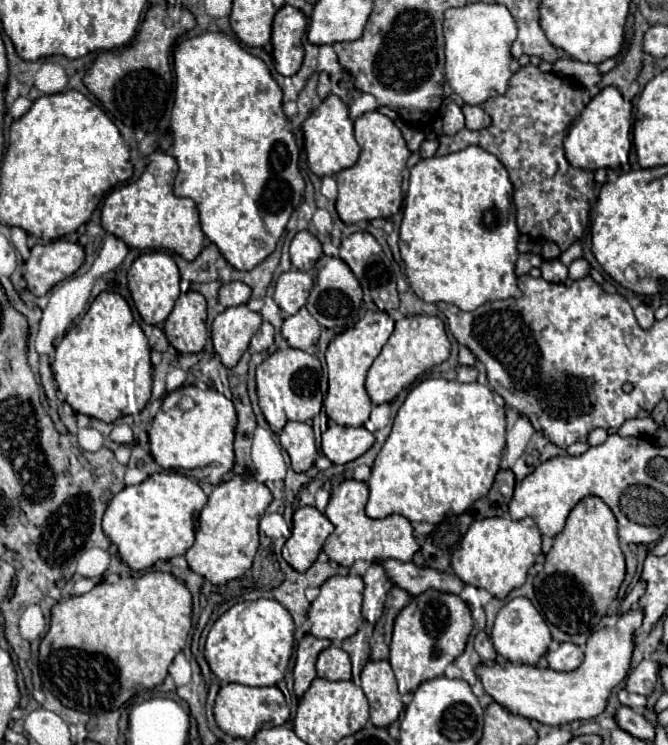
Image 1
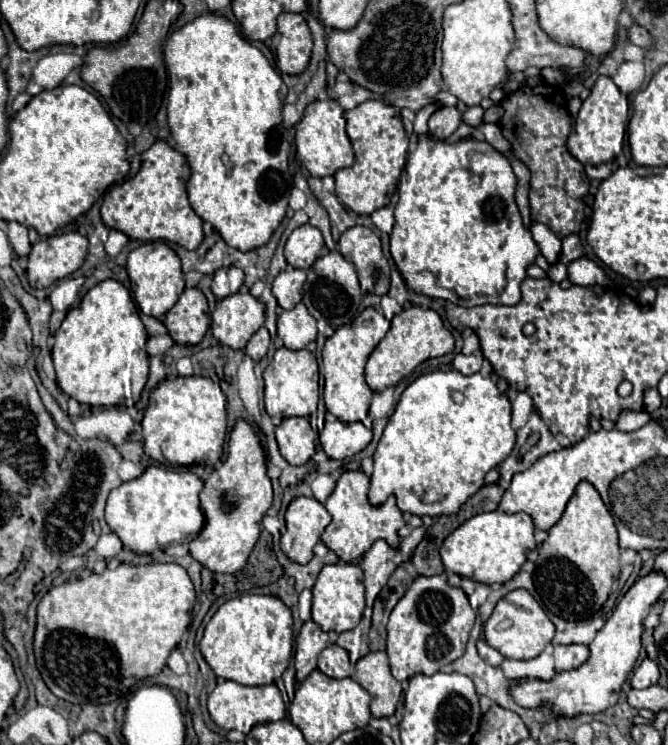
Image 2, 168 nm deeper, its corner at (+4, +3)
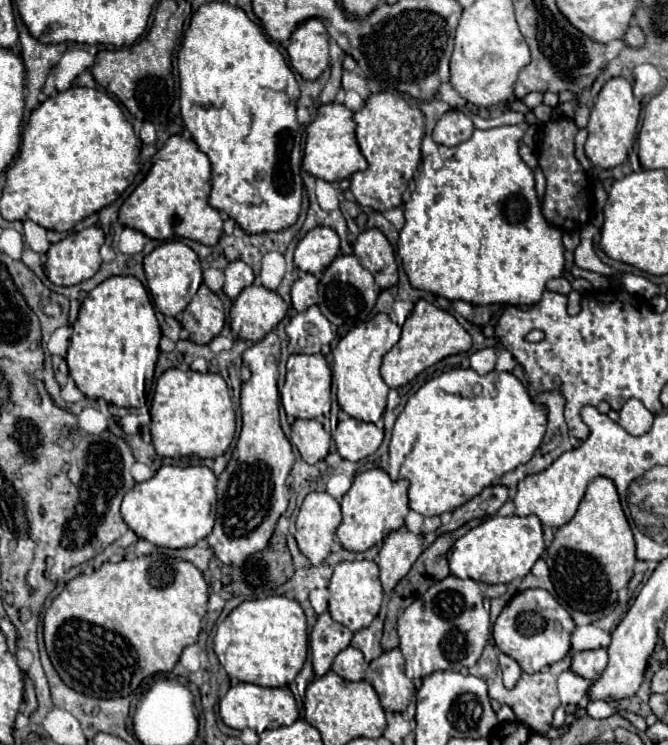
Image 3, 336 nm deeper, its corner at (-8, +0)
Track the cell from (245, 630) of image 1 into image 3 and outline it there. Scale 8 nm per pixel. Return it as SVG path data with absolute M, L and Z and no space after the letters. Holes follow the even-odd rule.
M280 595L240 603L218 625L214 653L230 679L260 687L284 687L292 683L308 655L307 621L300 603Z

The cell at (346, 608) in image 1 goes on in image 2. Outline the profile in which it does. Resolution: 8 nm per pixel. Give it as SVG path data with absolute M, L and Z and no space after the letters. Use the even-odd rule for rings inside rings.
M348 562L326 564L320 570L312 592L314 592L312 620L316 620L316 624L320 624L324 630L334 630L340 634L340 632L352 630L360 622L366 600L364 600L362 568L358 564L348 564Z

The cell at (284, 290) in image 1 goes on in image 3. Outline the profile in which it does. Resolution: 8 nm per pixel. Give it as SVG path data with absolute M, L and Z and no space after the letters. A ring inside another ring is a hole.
M304 273L300 279L294 281L294 285L292 285L292 307L296 311L306 311L310 305L314 305L318 301L316 285L318 285L318 281L310 273Z

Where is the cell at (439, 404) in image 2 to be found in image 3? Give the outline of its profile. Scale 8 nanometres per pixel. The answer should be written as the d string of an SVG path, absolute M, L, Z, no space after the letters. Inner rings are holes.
M452 369L442 373L440 377L430 379L428 383L424 383L416 395L412 395L404 407L404 411L398 415L393 431L392 441L390 441L390 469L388 475L392 481L400 481L400 479L408 479L410 487L408 487L408 499L410 499L410 509L414 509L420 515L432 517L432 515L442 515L442 513L452 513L454 509L462 507L464 503L468 503L472 497L480 495L484 487L494 485L504 473L516 469L518 465L524 465L532 459L534 451L538 449L542 437L546 431L546 411L544 407L538 407L530 395L526 393L524 385L512 375L512 373L498 373L498 371L490 371L488 375L478 375L472 369Z

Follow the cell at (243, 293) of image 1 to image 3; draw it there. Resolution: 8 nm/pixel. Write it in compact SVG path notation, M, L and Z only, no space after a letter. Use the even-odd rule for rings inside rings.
M232 261L226 269L226 281L224 281L224 293L234 301L242 289L250 287L254 283L254 273L252 269L246 265L246 263L240 263L240 261Z

